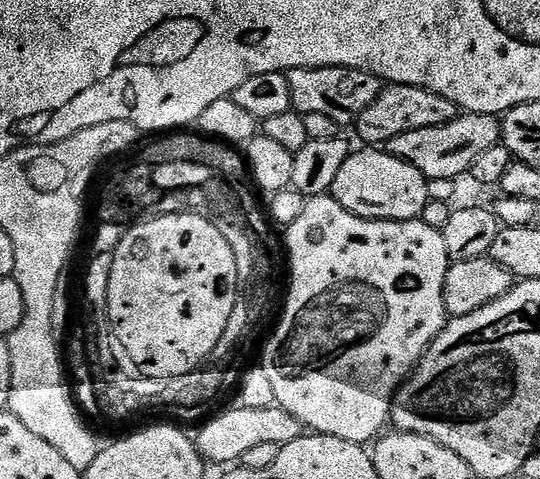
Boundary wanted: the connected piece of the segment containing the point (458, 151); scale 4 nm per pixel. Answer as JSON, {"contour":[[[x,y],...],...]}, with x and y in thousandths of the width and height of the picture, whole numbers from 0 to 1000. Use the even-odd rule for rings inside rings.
{"contour":[[[852,236],[841,253],[826,261],[804,261],[796,269],[767,269],[759,278],[737,278],[737,286],[730,286],[717,299],[715,313],[744,336],[765,340],[793,376],[807,378],[807,374],[837,374],[857,357],[859,363],[872,359],[878,336],[885,336],[885,326],[900,319],[900,311],[915,311],[915,303],[928,296],[928,290],[930,257],[920,242]]]}

